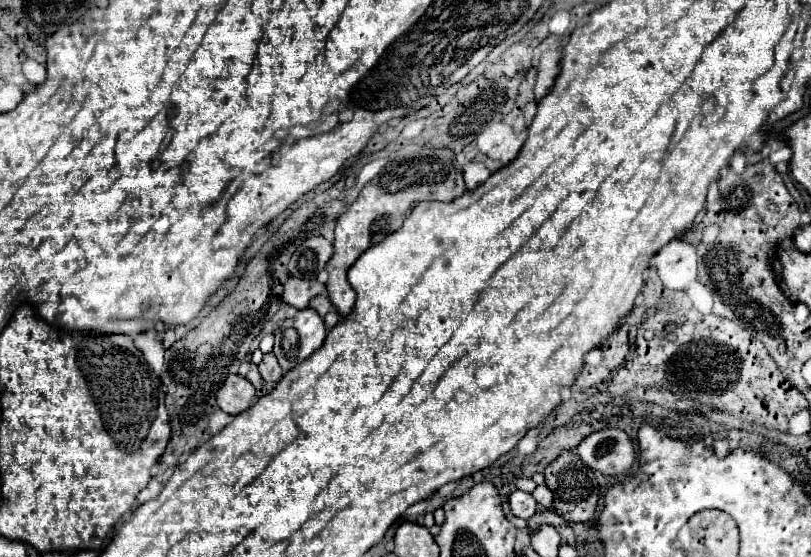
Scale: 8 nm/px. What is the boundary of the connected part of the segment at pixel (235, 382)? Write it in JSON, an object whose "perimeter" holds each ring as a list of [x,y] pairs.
{"perimeter":[[[229,375],[215,395],[217,405],[229,415],[243,413],[253,403],[253,397],[255,397],[255,387],[239,375]]]}

